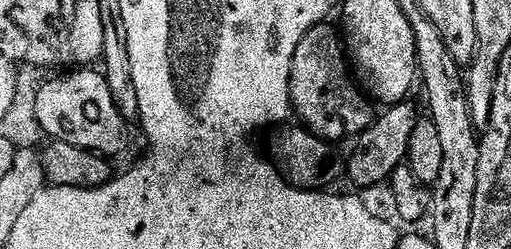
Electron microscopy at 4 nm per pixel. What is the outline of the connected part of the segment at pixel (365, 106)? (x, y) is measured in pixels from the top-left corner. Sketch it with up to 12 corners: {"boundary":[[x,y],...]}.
{"boundary":[[315,26],[292,57],[295,117],[327,142],[372,125],[337,27]]}

